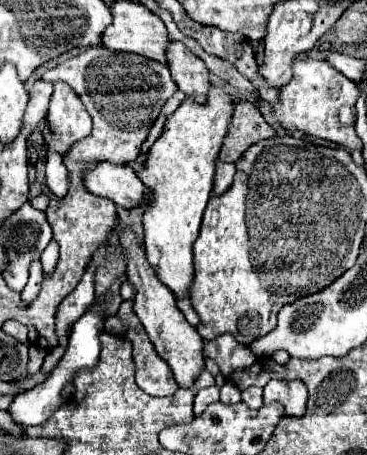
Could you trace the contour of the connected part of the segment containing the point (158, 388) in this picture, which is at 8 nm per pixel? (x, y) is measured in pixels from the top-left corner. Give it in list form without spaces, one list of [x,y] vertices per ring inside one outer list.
[[[123,301],[117,317],[127,325],[125,337],[133,343],[137,385],[149,395],[157,395],[157,397],[173,395],[179,387],[171,369],[167,369],[167,363],[161,357],[157,357],[157,351],[153,349],[153,343],[149,341],[139,317],[135,317],[133,301]]]

